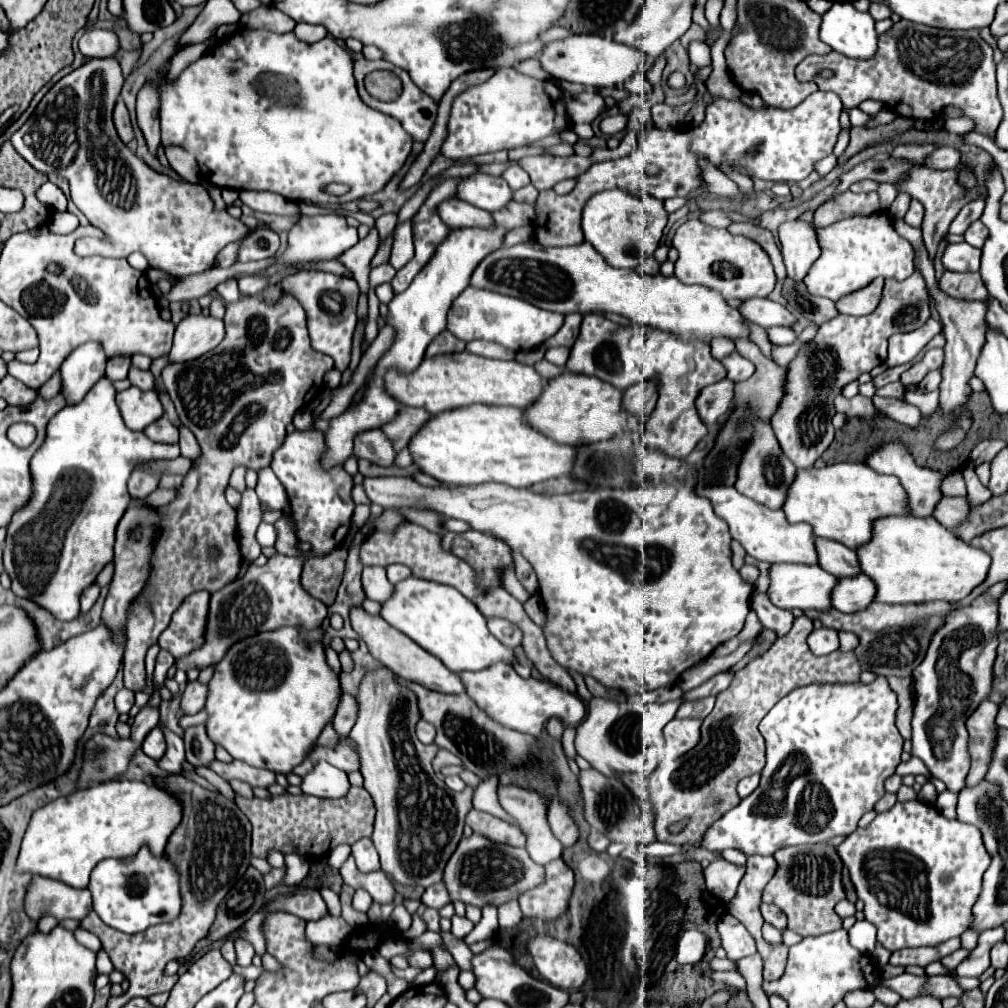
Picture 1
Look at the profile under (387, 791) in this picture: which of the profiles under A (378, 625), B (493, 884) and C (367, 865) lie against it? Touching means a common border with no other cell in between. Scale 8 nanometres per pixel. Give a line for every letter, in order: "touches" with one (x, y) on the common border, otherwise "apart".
A: touches (392, 671)
B: touches (448, 858)
C: touches (376, 851)

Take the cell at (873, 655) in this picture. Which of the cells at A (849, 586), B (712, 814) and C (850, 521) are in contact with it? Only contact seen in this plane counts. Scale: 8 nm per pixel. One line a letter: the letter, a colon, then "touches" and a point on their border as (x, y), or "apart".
A: touches (855, 611)
B: touches (857, 660)
C: apart

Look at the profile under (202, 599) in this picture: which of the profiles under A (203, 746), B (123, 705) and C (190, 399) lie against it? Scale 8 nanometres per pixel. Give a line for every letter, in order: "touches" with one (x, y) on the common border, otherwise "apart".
A: apart
B: apart
C: touches (188, 596)

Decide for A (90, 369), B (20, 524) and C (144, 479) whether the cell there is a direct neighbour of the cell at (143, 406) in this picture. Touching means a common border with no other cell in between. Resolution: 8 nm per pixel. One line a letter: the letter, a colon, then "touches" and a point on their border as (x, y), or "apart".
A: apart
B: touches (122, 416)
C: apart

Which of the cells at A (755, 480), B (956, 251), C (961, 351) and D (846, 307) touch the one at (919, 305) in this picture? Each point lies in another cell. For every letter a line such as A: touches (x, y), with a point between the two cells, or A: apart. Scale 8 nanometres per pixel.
A: touches (780, 447)
B: apart
C: touches (924, 281)
D: touches (872, 310)

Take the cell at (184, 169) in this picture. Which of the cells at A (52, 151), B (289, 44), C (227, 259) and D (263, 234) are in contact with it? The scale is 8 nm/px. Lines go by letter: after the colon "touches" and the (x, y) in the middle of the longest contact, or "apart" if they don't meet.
A: touches (190, 182)
B: touches (191, 154)
C: apart
D: apart

